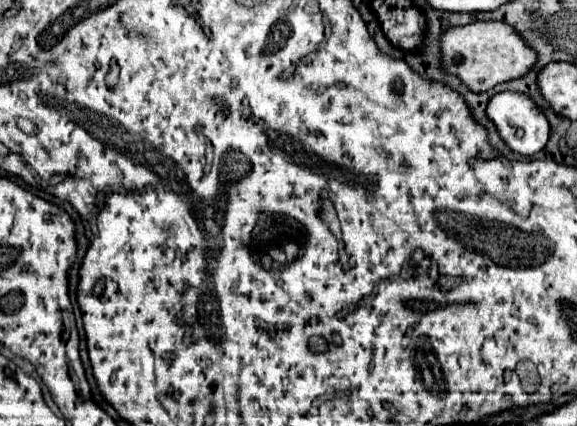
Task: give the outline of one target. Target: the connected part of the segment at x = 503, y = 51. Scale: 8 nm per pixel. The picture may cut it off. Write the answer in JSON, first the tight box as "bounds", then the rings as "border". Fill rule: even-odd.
{"bounds":[440,21,534,93],"border":[[[478,21],[462,27],[452,27],[440,35],[440,69],[458,77],[474,93],[482,93],[498,83],[518,79],[528,73],[532,65],[534,51],[526,49],[518,33],[500,21]]]}

